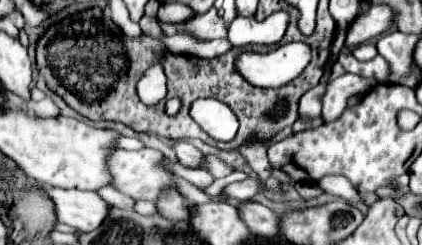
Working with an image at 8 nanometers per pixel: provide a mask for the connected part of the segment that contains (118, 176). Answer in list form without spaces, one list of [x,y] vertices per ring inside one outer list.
[[[154,149],[112,151],[106,157],[106,167],[112,175],[110,185],[132,199],[146,199],[156,203],[164,185],[172,183],[172,173],[160,167],[164,155]]]

